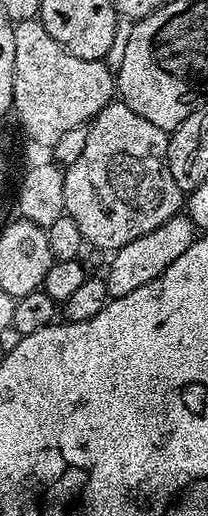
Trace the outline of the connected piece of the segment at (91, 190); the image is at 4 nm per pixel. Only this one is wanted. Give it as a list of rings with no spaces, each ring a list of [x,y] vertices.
[[[111,101],[88,124],[87,145],[83,145],[83,153],[79,158],[64,168],[65,214],[72,217],[75,225],[79,225],[79,233],[83,233],[86,244],[91,248],[112,253],[123,245],[151,233],[163,221],[178,214],[183,207],[183,193],[179,185],[175,185],[175,177],[171,177],[171,169],[167,161],[169,135],[159,125],[151,125],[135,113],[127,104]]]

